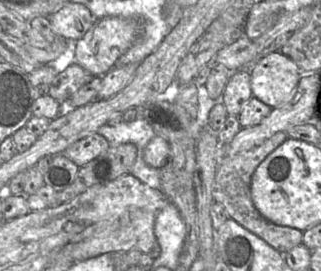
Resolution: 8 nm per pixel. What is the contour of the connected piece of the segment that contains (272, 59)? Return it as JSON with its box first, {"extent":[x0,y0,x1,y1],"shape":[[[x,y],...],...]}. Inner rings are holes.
{"extent":[250,52,301,108],"shape":[[[282,52],[258,59],[250,69],[252,94],[271,108],[287,105],[294,97],[301,72]]]}

